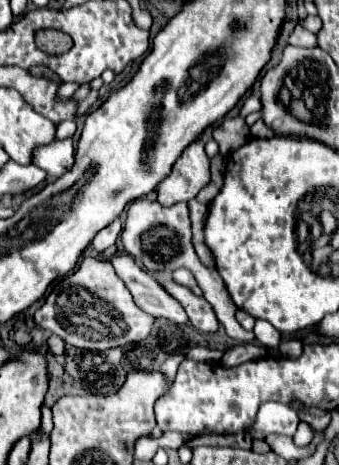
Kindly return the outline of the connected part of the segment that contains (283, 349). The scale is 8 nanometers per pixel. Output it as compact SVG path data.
M298 339L282 341L279 346L279 352L284 357L295 359L302 354L303 344Z

